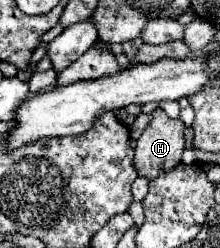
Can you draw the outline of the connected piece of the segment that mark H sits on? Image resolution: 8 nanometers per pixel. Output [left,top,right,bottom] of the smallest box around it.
[133,110,185,180]

